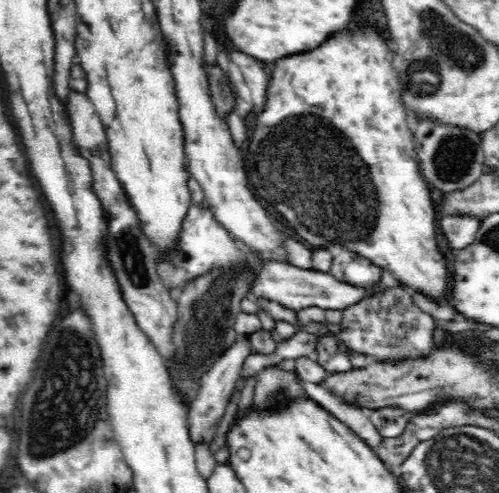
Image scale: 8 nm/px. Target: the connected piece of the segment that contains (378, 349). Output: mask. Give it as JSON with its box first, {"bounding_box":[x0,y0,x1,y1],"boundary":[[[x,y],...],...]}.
{"bounding_box":[337,287,436,362],"boundary":[[[389,287],[383,295],[363,299],[343,311],[337,335],[349,350],[377,355],[384,361],[399,362],[428,354],[433,348],[433,330],[436,320],[411,303],[409,291],[402,287]]]}

